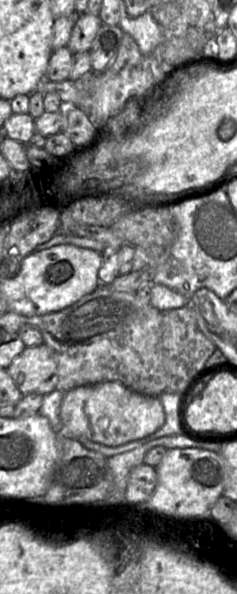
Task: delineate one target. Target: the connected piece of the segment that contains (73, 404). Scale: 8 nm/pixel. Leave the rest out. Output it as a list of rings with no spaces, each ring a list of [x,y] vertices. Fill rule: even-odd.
[[[102,382],[65,392],[60,419],[64,436],[86,437],[106,446],[120,446],[159,430],[165,423],[165,411],[158,396],[137,393],[120,382]]]

